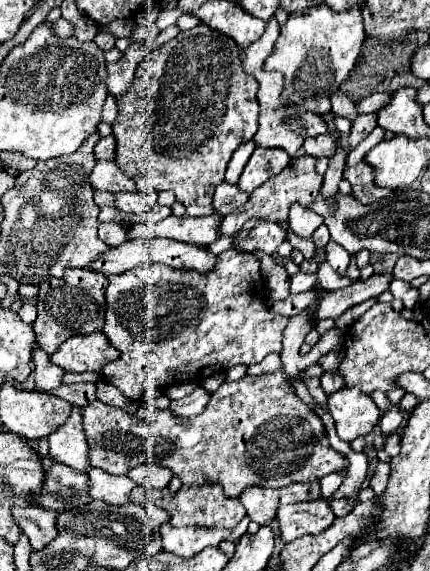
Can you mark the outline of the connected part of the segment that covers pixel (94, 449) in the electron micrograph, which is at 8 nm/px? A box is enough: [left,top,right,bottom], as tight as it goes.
[83,309,349,497]

